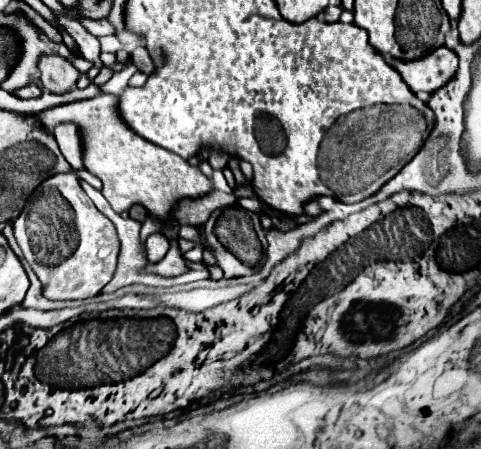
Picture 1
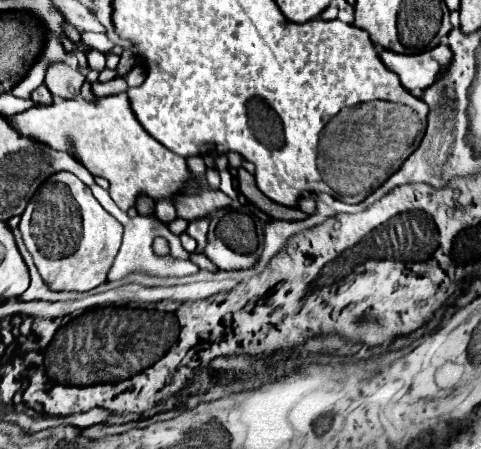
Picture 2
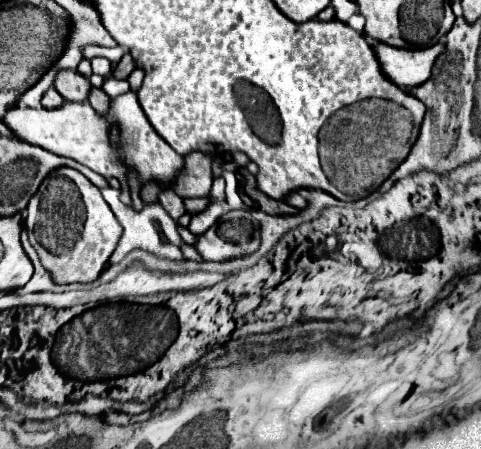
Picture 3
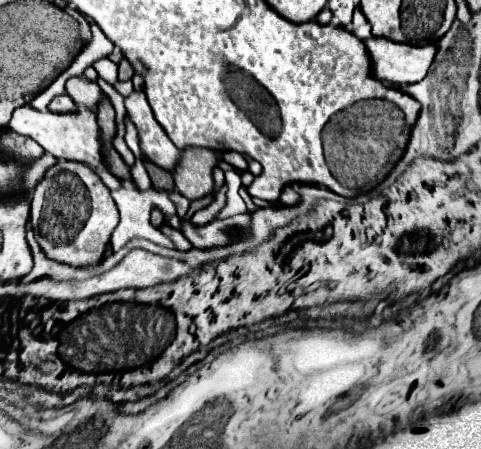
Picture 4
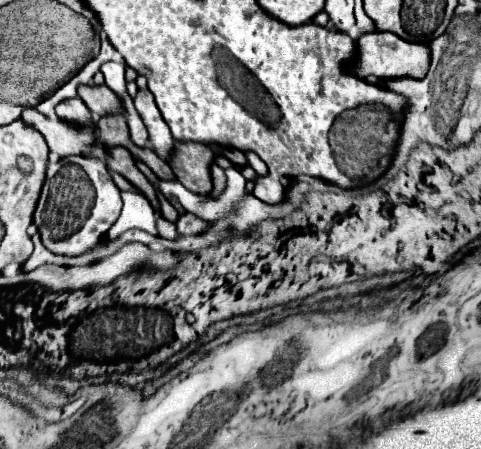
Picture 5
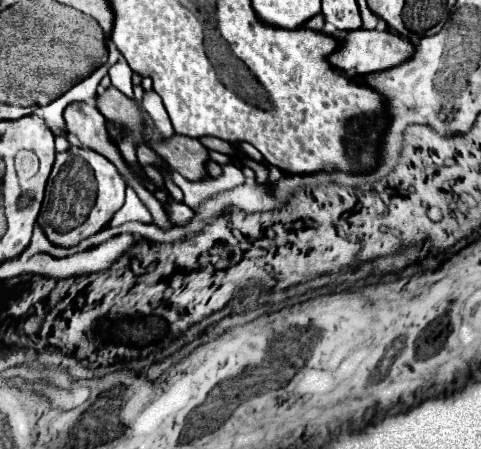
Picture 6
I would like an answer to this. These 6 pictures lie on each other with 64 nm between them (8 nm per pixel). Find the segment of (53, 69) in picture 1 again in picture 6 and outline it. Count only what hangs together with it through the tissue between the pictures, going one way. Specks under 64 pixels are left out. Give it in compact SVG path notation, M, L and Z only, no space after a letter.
M108 88L106 92L96 96L96 108L106 120L112 120L114 124L120 124L128 130L128 134L118 142L118 152L120 152L122 160L134 172L134 156L136 156L134 146L142 142L140 130L144 124L142 110L140 110L138 102L126 98L116 88Z

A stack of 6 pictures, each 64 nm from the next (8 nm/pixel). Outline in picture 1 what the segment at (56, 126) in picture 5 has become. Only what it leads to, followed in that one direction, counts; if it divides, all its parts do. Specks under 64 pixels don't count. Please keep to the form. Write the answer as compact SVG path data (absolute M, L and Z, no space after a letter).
M98 94L90 100L56 106L36 114L36 118L50 132L60 122L74 122L80 124L80 128L88 128L88 152L84 154L84 168L102 180L100 192L114 212L140 204L148 216L166 222L170 220L170 212L180 200L202 198L212 190L212 180L204 176L200 168L190 166L174 152L168 152L156 144L148 144L134 132L128 132L128 128L120 124L120 116L116 116L116 96L112 94Z

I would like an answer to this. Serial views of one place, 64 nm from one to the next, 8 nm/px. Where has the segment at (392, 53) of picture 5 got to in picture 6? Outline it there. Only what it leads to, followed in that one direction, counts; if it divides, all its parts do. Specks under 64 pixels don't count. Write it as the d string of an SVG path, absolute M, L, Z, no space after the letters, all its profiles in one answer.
M352 30L344 36L338 52L334 52L330 56L332 66L340 68L342 72L350 74L350 76L366 76L372 72L382 72L382 70L390 70L396 68L400 64L404 64L406 60L410 60L416 54L416 46L412 42L408 42L406 38L400 38L394 32L388 30Z

